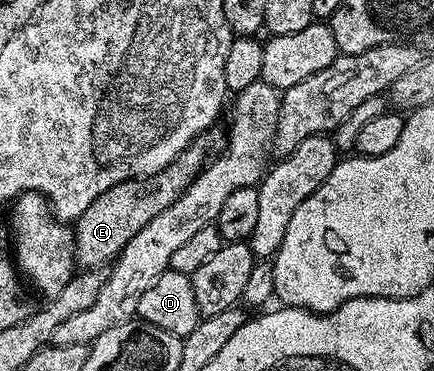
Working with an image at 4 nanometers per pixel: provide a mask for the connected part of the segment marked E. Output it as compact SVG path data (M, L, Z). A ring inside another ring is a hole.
M194 142L154 176L145 174L135 180L124 180L99 194L99 198L95 198L95 202L87 206L85 213L78 216L75 221L73 251L77 268L104 269L110 262L116 261L127 246L127 242L135 238L135 234L143 230L143 226L147 226L147 222L151 222L155 214L167 210L171 202L175 202L189 189L189 183L196 178L206 160L204 146L201 142Z

